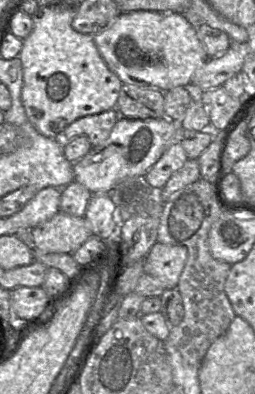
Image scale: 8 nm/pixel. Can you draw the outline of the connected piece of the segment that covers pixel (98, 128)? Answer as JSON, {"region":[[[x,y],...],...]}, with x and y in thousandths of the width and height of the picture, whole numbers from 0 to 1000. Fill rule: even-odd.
{"region":[[[439,277],[318,297],[251,327],[235,355],[275,358],[306,345],[341,345],[361,373],[376,373],[420,353],[459,305],[459,289]]]}

